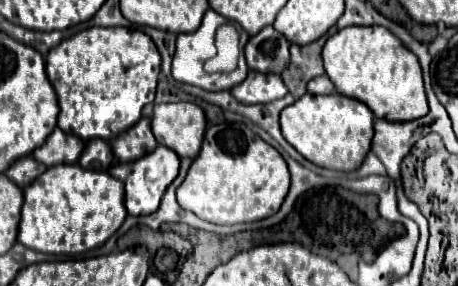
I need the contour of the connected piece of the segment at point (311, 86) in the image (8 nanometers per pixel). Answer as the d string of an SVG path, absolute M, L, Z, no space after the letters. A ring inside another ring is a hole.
M320 75L308 83L308 93L312 95L328 95L334 93L334 85L326 75Z

